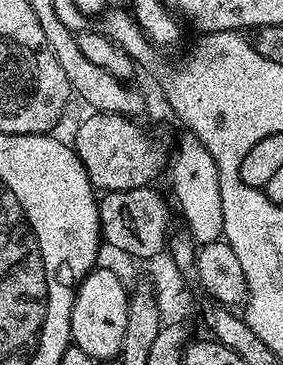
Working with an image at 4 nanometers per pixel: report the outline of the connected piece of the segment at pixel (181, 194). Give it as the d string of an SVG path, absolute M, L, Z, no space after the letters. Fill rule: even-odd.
M187 130L181 131L181 133L180 145L177 146L176 152L174 148L174 151L171 153L170 156L170 172L172 168L172 192L174 195L176 195L177 204L175 204L175 207L178 209L179 217L181 214L181 216L184 218L185 224L188 226L188 228L186 228L187 235L191 236L193 241L195 241L197 245L209 244L210 242L221 239L221 237L223 237L224 235L224 223L222 222L222 193L221 187L218 186L218 167L216 167L215 162L210 156L209 151L206 150L206 146L204 146L202 142L199 141L198 137L196 137L195 134Z

